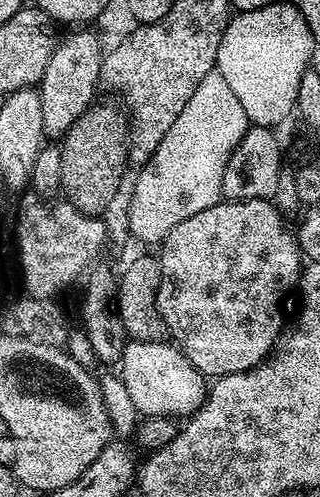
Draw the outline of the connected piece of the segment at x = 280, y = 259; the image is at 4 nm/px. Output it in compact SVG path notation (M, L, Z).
M232 199L229 201L220 201L216 205L212 205L208 209L203 209L201 213L195 213L193 217L184 217L184 221L180 221L180 225L176 225L176 229L172 229L172 233L168 233L168 237L163 239L160 244L160 250L162 250L162 255L157 256L158 264L160 265L160 285L158 286L158 308L162 314L162 320L166 322L166 329L169 338L173 340L177 346L181 347L185 351L188 361L192 361L192 365L196 370L201 373L203 377L221 377L223 375L231 375L232 373L240 373L241 371L249 371L252 367L259 367L262 362L270 358L280 336L284 331L284 323L282 327L282 295L286 295L291 290L292 292L298 286L298 280L302 277L302 272L304 270L304 256L301 249L298 247L298 236L293 230L290 231L286 228L287 221L284 218L283 213L279 211L273 202L268 199Z

